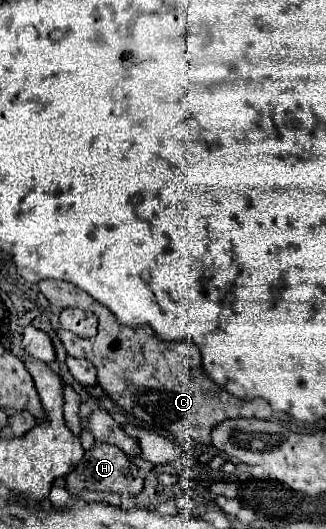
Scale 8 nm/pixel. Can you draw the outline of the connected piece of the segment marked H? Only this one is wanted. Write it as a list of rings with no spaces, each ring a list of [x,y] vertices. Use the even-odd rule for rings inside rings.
[[[95,442],[89,450],[85,450],[83,460],[77,464],[77,468],[67,476],[65,490],[69,494],[79,494],[81,490],[95,490],[95,492],[129,492],[131,496],[139,494],[143,490],[143,478],[139,474],[139,468],[129,460],[123,450],[119,450],[113,444]]]

